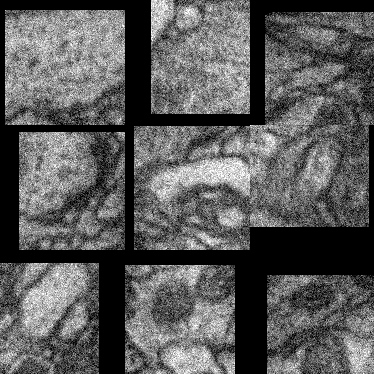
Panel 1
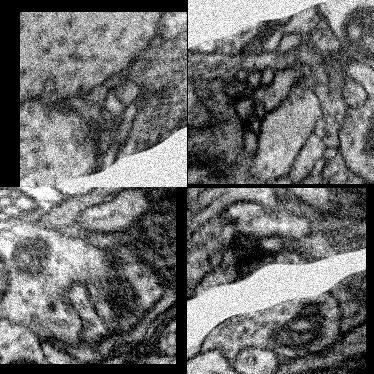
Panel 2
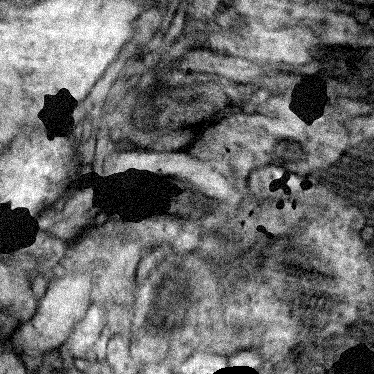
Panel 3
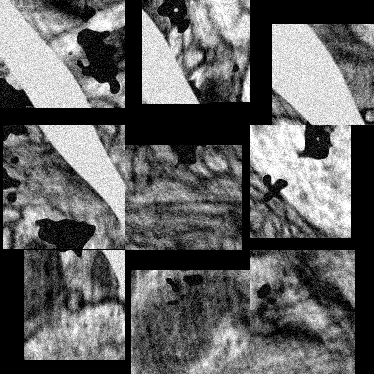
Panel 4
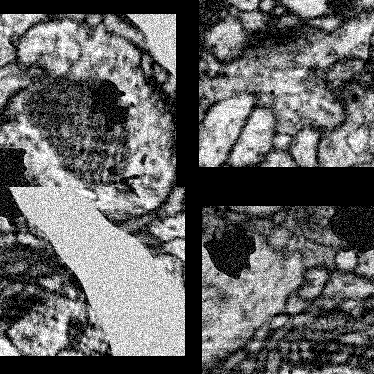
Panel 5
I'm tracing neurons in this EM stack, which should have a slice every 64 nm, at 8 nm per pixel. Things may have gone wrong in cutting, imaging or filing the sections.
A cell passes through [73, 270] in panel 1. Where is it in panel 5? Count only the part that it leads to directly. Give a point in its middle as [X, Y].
[208, 147]

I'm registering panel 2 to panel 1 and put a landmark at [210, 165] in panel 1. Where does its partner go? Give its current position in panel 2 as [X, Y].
[191, 365]

